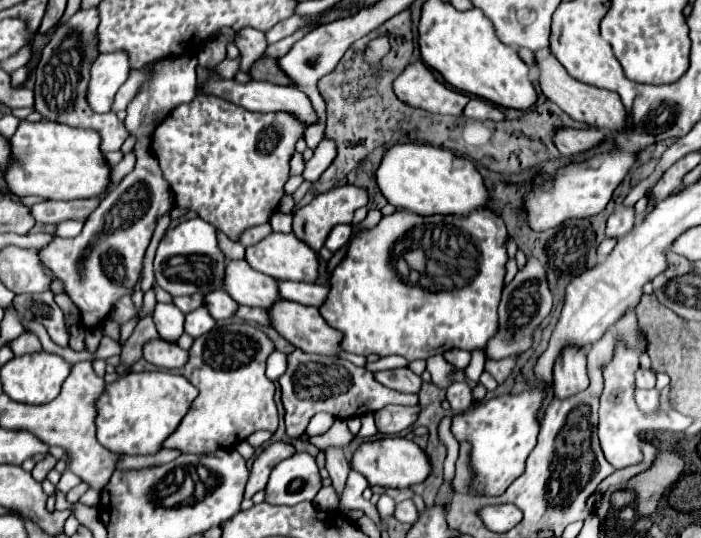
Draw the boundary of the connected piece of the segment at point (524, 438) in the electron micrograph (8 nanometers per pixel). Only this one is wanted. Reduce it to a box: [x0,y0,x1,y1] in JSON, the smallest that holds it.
[452,385,542,495]

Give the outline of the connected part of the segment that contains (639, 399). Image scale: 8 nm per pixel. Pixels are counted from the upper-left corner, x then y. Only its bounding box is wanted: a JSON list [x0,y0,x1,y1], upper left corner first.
[634,389,658,411]

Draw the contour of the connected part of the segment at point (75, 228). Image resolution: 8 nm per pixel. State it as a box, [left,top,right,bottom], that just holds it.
[54,221,84,237]

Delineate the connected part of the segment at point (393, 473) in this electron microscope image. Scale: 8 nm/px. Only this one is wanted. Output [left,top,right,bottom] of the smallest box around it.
[350,437,432,487]

